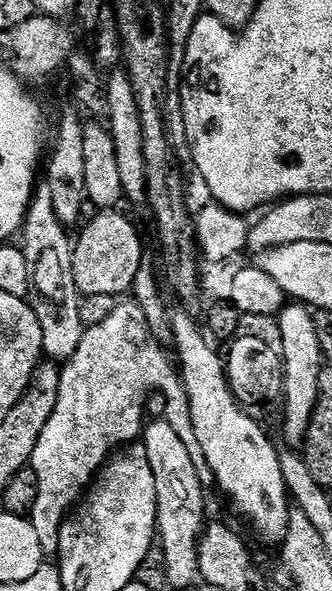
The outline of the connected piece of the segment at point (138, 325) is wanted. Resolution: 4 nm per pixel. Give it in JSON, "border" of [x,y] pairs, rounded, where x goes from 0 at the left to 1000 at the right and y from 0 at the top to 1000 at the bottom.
{"border":[[[407,514],[361,516],[331,525],[292,550],[268,548],[256,555],[235,594],[184,623],[175,682],[163,689],[163,702],[151,702],[151,716],[139,716],[139,723],[127,723],[127,736],[114,736],[114,756],[102,756],[90,782],[90,792],[114,804],[114,844],[96,860],[90,880],[102,898],[114,898],[136,939],[178,937],[181,900],[193,897],[199,876],[328,775],[425,738],[440,717],[437,685],[449,665],[485,662],[500,668],[509,684],[500,711],[518,717],[524,729],[536,729],[536,736],[548,736],[548,750],[578,746],[578,760],[590,760],[596,743],[572,702],[566,663],[554,658],[539,623],[512,597],[506,606],[503,594],[482,584],[491,584],[485,572],[458,565],[440,533],[419,528]]]}

